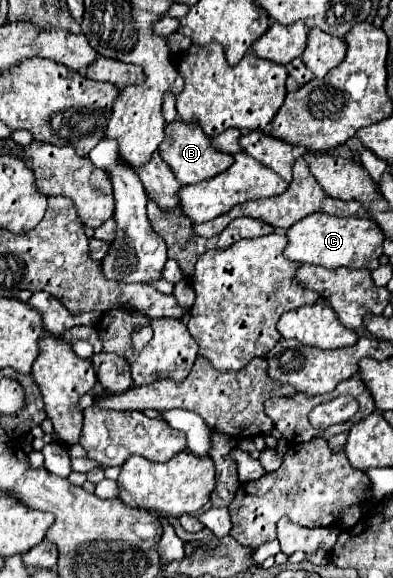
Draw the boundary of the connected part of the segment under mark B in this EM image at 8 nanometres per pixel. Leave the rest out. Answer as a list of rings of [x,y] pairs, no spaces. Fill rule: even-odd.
[[[180,118],[166,126],[166,138],[158,146],[158,152],[162,154],[162,160],[174,170],[174,176],[182,186],[210,180],[216,174],[224,172],[234,162],[234,156],[224,154],[212,146],[212,140],[202,132],[202,128],[196,122],[184,122]]]

